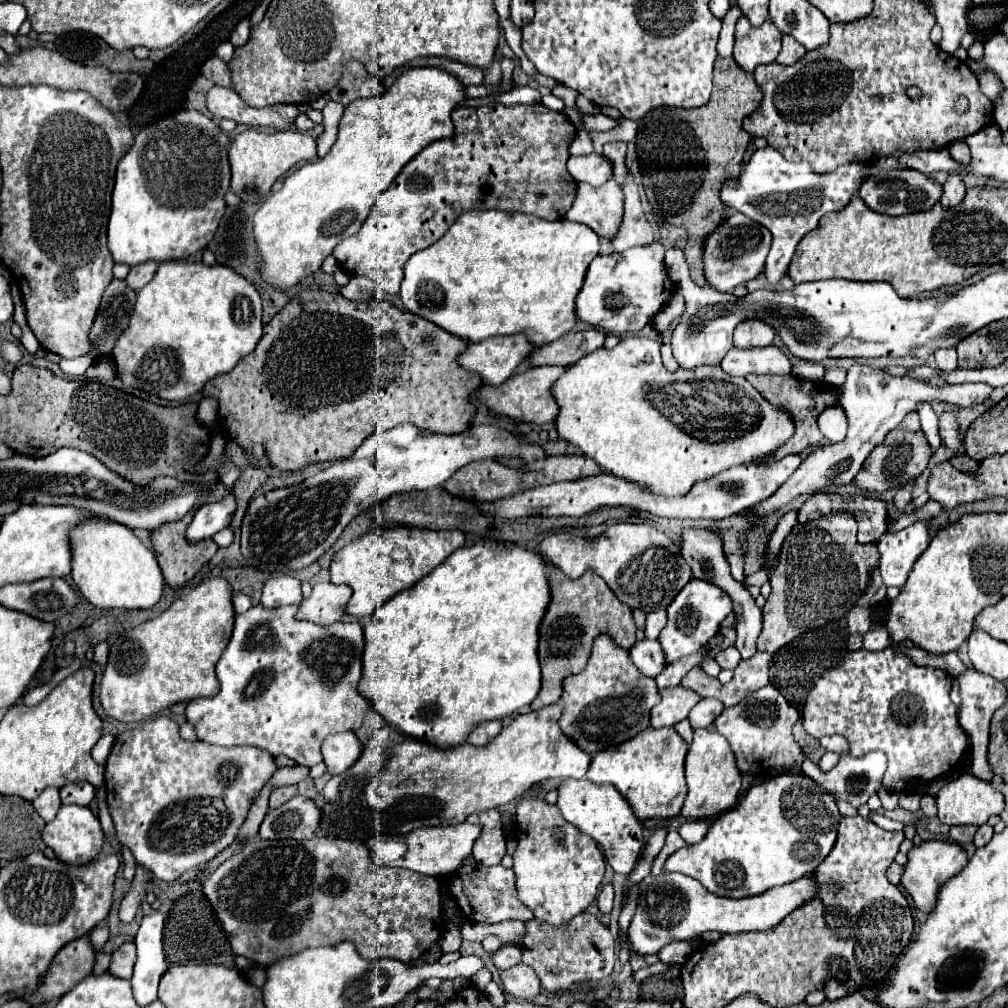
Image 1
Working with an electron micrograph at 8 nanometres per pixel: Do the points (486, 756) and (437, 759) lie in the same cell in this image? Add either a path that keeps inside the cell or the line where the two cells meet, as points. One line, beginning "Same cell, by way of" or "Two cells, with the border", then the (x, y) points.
Same cell, by way of (459, 776)

